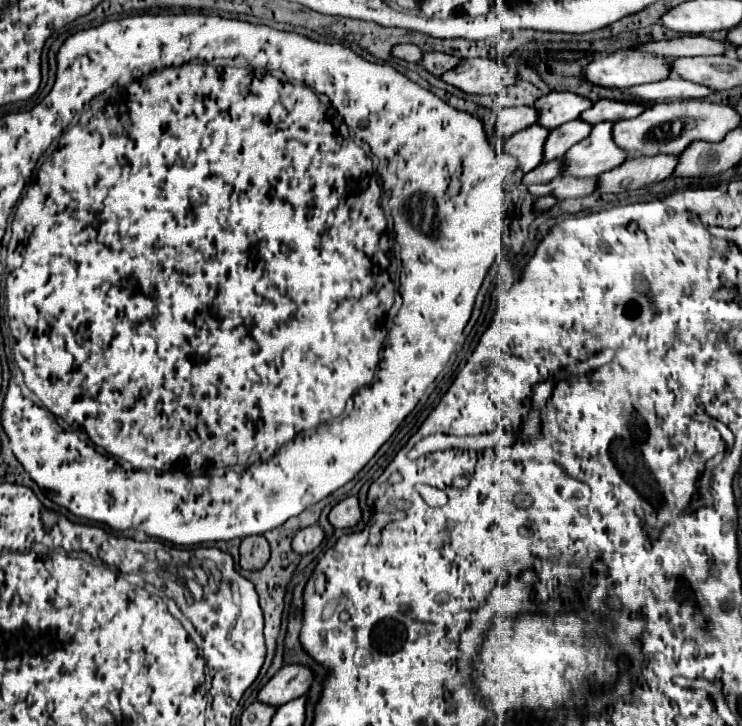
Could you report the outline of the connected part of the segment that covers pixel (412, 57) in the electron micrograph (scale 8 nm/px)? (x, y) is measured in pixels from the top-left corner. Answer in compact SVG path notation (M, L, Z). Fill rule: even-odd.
M396 44L396 48L392 48L392 56L406 62L416 62L416 58L422 56L422 50L414 44Z

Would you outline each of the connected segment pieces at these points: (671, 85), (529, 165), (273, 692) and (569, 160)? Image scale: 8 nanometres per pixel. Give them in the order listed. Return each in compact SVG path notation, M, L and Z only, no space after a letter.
M666 78L652 84L640 84L632 88L612 88L618 90L624 96L630 96L630 100L636 102L662 102L662 100L688 100L688 98L706 98L714 90L704 88L700 84L682 80L682 78Z
M532 124L532 128L524 128L524 132L506 138L502 142L502 152L514 156L522 172L530 172L542 162L546 138L548 138L548 130L544 126Z
M298 664L282 666L258 692L258 702L278 708L294 698L304 696L310 684L312 684L312 672L306 666Z
M602 122L592 128L592 132L570 148L564 158L562 176L592 176L608 172L622 164L626 152L612 142L612 124Z

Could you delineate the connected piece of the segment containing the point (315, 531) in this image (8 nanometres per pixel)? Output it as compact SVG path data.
M318 524L308 526L300 532L296 532L296 536L292 538L292 550L298 554L308 554L322 542L322 538L324 538L324 532Z

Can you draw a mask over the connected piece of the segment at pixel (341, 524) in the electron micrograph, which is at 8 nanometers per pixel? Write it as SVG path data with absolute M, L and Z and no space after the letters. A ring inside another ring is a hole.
M348 496L342 502L338 502L330 514L328 514L328 522L334 528L350 528L360 520L360 506L358 506L358 498L356 496Z

